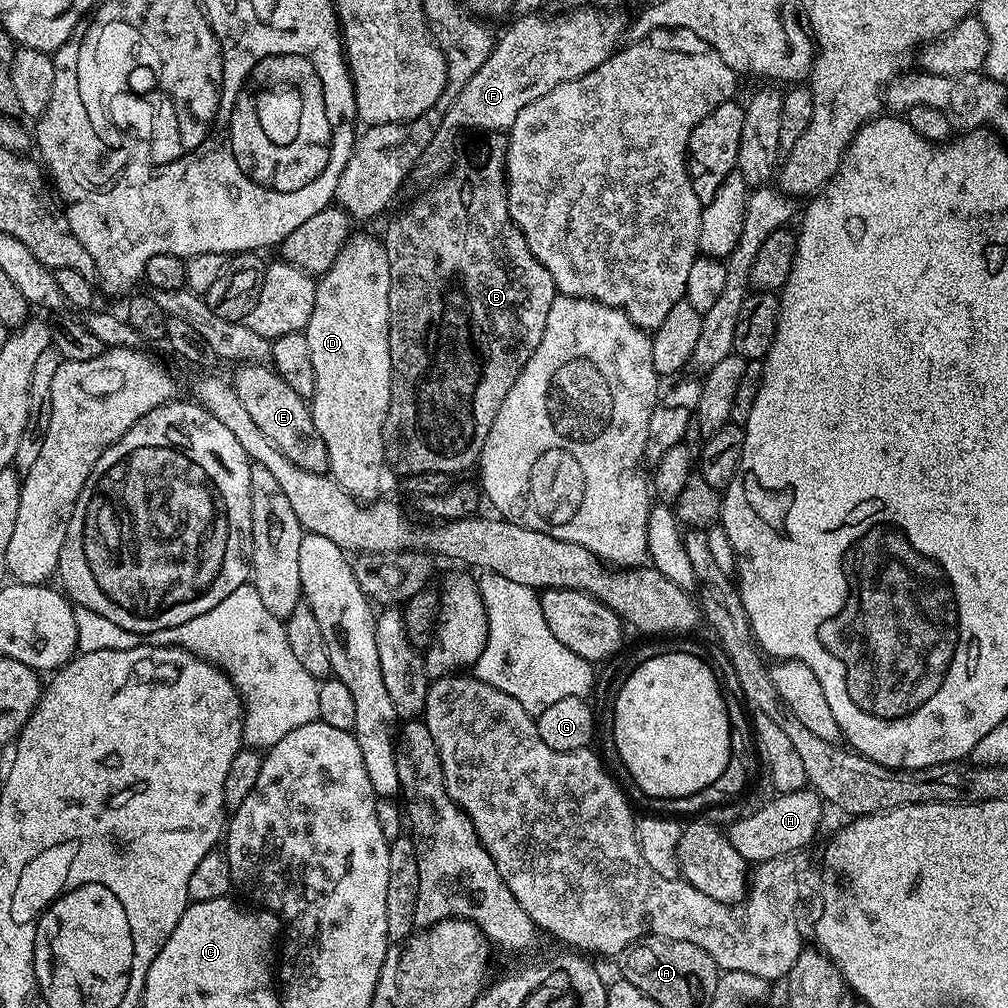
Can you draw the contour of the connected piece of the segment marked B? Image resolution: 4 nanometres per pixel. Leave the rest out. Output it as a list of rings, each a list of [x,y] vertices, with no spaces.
[[[499,151],[488,157],[480,156],[476,164],[460,164],[452,173],[443,177],[444,181],[429,196],[424,196],[409,212],[404,212],[388,228],[388,234],[382,243],[388,255],[390,266],[390,318],[388,319],[388,337],[390,338],[390,366],[392,367],[392,385],[390,386],[390,410],[386,410],[386,422],[382,429],[384,439],[384,459],[387,467],[397,472],[400,478],[430,474],[431,472],[464,472],[475,465],[480,451],[486,442],[486,434],[510,394],[510,386],[526,366],[530,354],[542,342],[542,330],[546,330],[546,314],[557,298],[556,284],[547,270],[533,258],[527,244],[516,230],[516,225],[508,217],[508,201],[505,196],[506,182],[503,176],[502,156]]]

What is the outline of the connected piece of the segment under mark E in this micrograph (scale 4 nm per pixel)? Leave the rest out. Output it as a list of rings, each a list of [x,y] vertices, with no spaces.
[[[240,362],[235,365],[236,373],[230,376],[230,383],[233,391],[238,396],[238,402],[242,402],[242,407],[250,414],[250,418],[270,438],[294,466],[302,466],[302,470],[323,473],[326,468],[324,458],[324,444],[318,438],[314,430],[312,421],[312,409],[309,401],[303,396],[294,394],[286,382],[277,376],[271,367],[259,364],[249,364]]]

